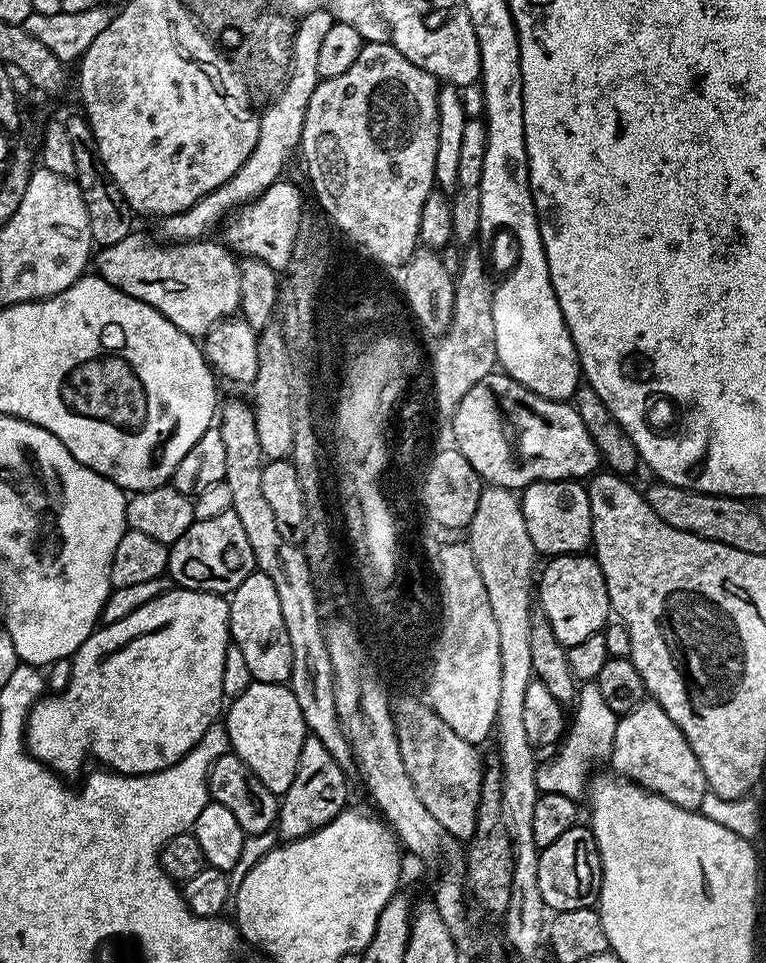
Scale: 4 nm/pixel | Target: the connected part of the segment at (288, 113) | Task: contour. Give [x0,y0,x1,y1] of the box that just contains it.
[159,12,334,242]

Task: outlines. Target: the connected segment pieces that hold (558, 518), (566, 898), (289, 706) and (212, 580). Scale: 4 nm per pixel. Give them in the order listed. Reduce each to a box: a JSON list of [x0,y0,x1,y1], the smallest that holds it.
[[520,480,592,557],[538,826,602,913],[223,683,306,798],[168,512,257,594]]

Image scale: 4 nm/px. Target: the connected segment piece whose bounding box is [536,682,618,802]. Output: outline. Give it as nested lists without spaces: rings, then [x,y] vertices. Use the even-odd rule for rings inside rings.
[[[594,682],[583,683],[577,691],[574,705],[574,720],[569,723],[569,732],[557,747],[556,756],[548,763],[541,763],[536,769],[536,788],[541,792],[560,793],[572,800],[581,801],[587,793],[587,785],[594,758],[611,755],[614,731],[617,730],[618,716],[602,697]]]

